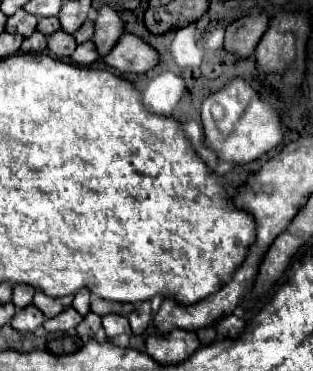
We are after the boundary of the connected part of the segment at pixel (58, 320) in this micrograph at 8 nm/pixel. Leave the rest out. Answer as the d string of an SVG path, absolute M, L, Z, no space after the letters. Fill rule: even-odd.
M69 307L69 309L65 309L61 315L57 315L57 317L53 317L53 319L47 319L47 321L43 323L43 327L45 327L47 333L57 333L57 331L65 333L65 331L75 329L81 321L83 321L83 317L81 317L73 307Z

